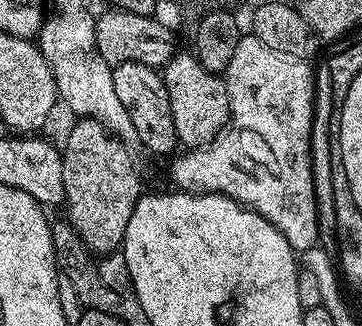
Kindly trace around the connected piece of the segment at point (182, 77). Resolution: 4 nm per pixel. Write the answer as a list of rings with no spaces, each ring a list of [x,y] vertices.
[[[178,52],[173,60],[164,66],[163,76],[167,95],[171,99],[171,117],[175,119],[175,133],[182,146],[207,145],[230,124],[229,92],[224,76],[207,71],[192,52]]]

